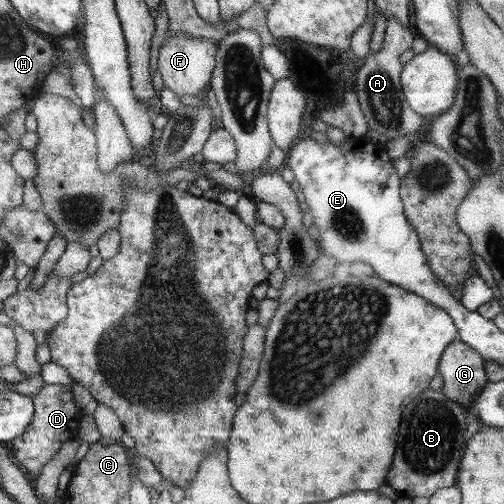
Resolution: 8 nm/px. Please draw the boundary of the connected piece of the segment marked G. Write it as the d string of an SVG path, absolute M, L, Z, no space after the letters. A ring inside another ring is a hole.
M458 339L453 341L439 363L438 371L444 378L441 392L458 406L471 408L475 414L474 402L489 382L485 362L483 356L467 343Z

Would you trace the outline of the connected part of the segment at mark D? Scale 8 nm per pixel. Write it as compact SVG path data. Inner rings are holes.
M48 385L43 392L32 398L35 398L36 404L35 422L32 422L26 434L13 442L13 448L16 458L24 468L28 469L28 473L34 475L36 479L40 479L44 468L62 451L66 442L79 438L80 422L85 414L76 404L71 385Z

